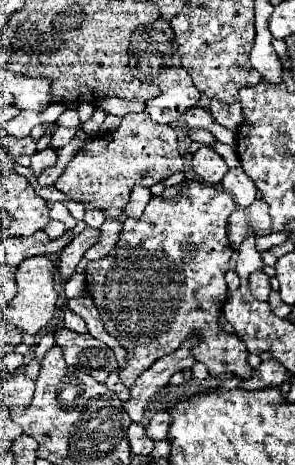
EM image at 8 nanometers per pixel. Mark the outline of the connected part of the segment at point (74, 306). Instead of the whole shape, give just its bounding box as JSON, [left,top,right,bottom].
[68,292,126,366]

